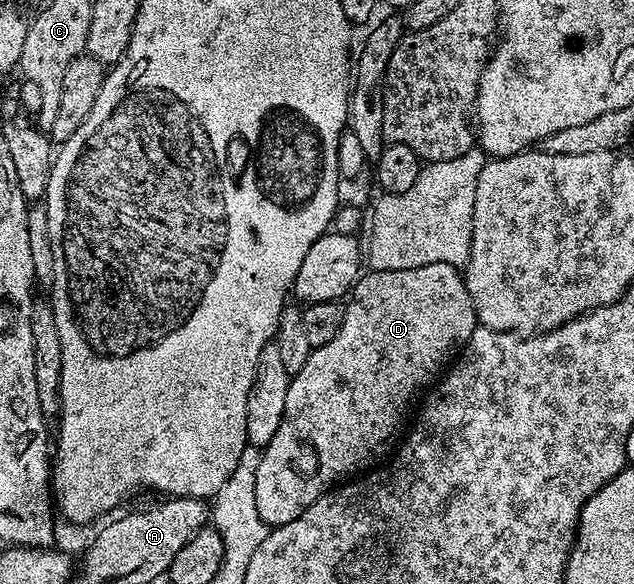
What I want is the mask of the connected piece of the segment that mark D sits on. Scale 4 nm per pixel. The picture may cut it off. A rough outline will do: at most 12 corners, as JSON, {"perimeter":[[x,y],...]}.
{"perimeter":[[448,264],[370,270],[258,459],[267,527],[377,467],[476,325]]}

